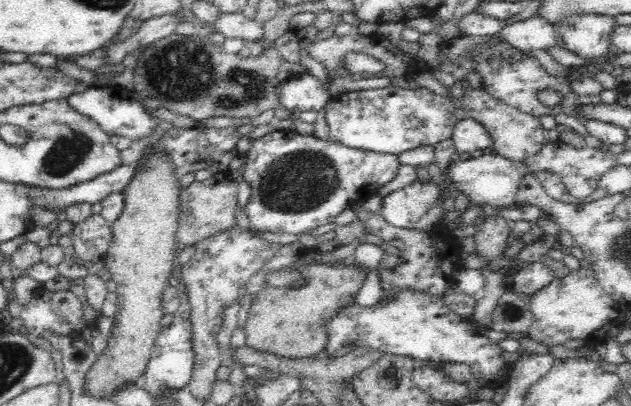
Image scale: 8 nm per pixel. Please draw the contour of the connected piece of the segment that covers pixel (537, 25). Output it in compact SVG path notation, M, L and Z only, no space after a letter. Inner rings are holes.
M532 16L525 20L505 24L497 33L502 41L521 51L549 50L557 46L557 29L549 20Z

